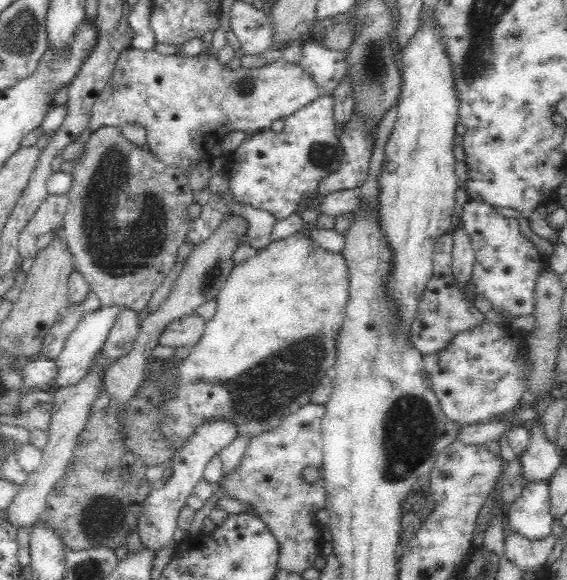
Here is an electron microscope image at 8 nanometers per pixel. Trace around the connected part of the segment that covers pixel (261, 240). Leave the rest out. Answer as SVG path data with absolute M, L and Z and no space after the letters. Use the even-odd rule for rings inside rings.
M246 204L238 206L236 211L246 220L248 245L257 249L266 248L271 243L270 236L276 221L275 217L269 211Z

